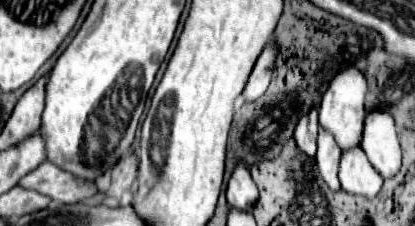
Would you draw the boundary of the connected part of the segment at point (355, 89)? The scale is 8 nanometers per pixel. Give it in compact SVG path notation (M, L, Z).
M350 68L350 72L338 72L338 76L330 82L326 94L322 96L322 104L318 110L320 128L334 136L342 152L348 152L362 142L362 130L364 130L364 118L366 118L364 94L366 94L366 78L362 76L362 72Z

